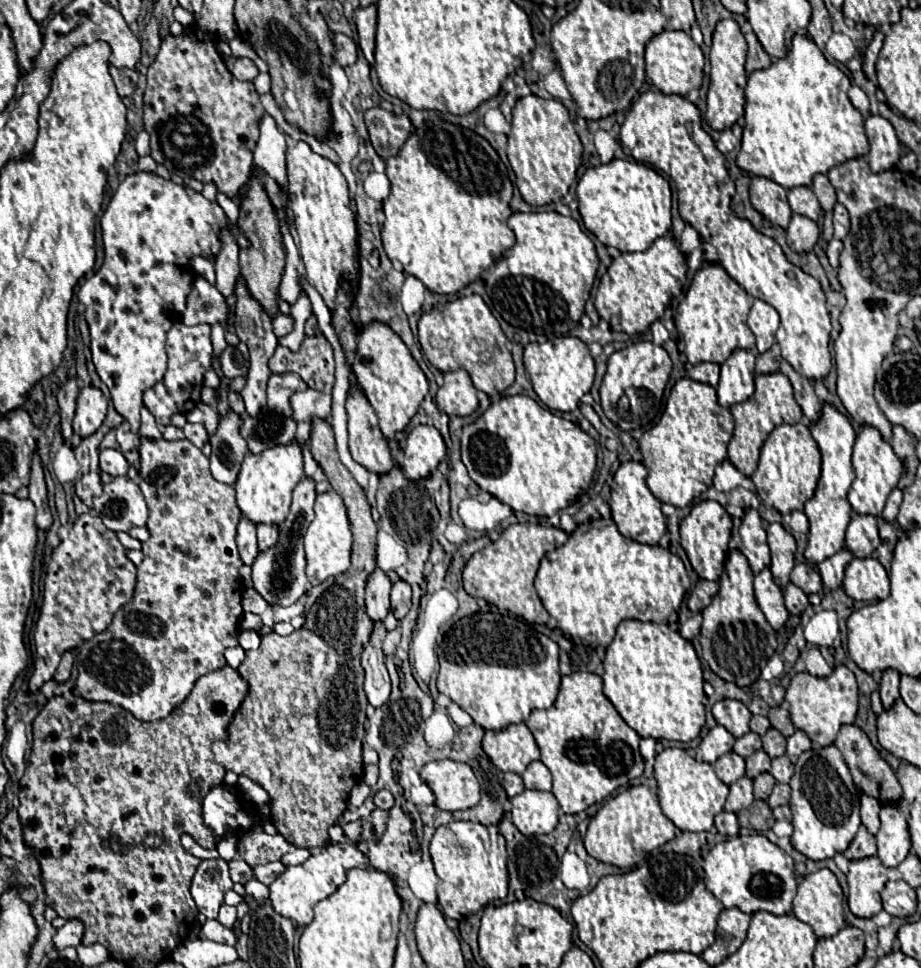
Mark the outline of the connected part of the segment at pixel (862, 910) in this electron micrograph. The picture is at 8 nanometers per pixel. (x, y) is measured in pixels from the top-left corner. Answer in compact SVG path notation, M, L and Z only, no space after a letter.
M869 856L863 860L855 860L849 864L849 874L847 874L847 882L849 882L849 908L857 918L873 918L875 914L881 912L881 896L879 890L883 890L887 878L887 868L881 864L881 860L877 856Z

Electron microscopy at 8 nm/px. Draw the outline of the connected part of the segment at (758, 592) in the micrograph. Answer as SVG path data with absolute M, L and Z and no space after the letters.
M769 568L761 570L755 576L755 600L761 608L761 612L765 614L767 622L771 624L771 628L779 630L787 622L789 612L783 606L783 592L773 582L773 576L771 576Z

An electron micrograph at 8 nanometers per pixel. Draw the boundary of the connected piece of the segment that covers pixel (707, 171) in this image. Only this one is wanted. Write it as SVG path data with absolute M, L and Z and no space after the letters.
M651 90L641 94L621 126L621 146L623 152L637 162L651 164L675 182L681 218L691 224L705 242L717 248L723 268L747 294L771 304L779 312L781 328L775 336L783 358L807 380L827 378L831 370L831 320L821 284L801 268L795 268L773 238L759 234L747 220L731 212L729 198L735 194L735 184L727 174L723 154L701 128L697 106L683 96L667 96Z

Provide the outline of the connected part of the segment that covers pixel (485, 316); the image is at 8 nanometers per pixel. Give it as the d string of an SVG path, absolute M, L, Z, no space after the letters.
M471 294L447 302L445 310L431 310L419 320L419 342L427 360L443 374L465 370L473 386L489 398L501 396L515 382L515 366L507 348L507 338L481 296Z

